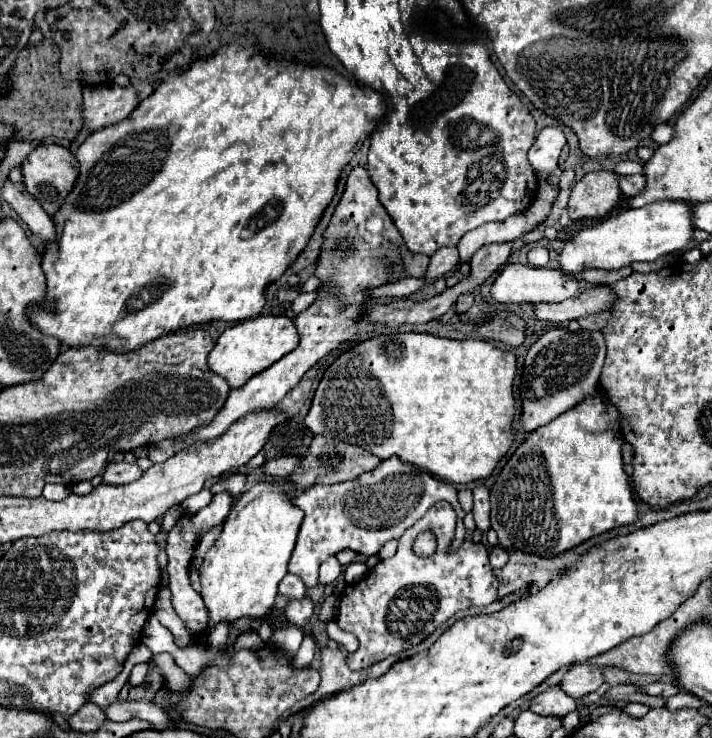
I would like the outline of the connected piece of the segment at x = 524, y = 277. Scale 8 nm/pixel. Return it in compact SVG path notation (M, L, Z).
M513 263L513 265L505 265L501 275L495 279L491 287L491 297L503 305L523 305L523 303L537 305L537 303L561 303L573 297L577 291L579 291L579 283L573 279L563 279L563 275L557 269Z

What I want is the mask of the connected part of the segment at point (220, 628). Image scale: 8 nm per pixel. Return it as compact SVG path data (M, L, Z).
M226 622L218 623L214 629L211 631L212 634L208 636L208 642L210 646L213 647L223 647L227 646L227 640L229 636L229 624Z

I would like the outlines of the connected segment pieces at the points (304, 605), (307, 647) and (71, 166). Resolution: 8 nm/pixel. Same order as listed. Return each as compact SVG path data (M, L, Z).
M305 597L303 601L289 601L285 609L287 619L297 627L307 627L311 615L313 615L313 603Z
M305 635L303 643L299 647L299 653L293 659L293 667L295 669L307 669L311 665L311 661L313 661L313 655L315 655L315 643L313 643L313 639L309 635Z
M41 143L37 145L21 163L21 171L23 171L23 185L27 187L27 191L41 203L41 207L53 217L55 211L59 209L61 201L67 197L67 193L71 191L77 173L79 173L79 163L73 157L73 153L69 149L65 149L63 145L55 145L55 143Z

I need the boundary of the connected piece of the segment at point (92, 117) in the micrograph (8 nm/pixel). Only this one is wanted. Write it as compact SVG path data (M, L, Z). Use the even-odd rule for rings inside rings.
M97 87L85 89L85 107L83 107L83 127L81 131L95 133L103 127L121 123L135 109L137 99L133 87Z

